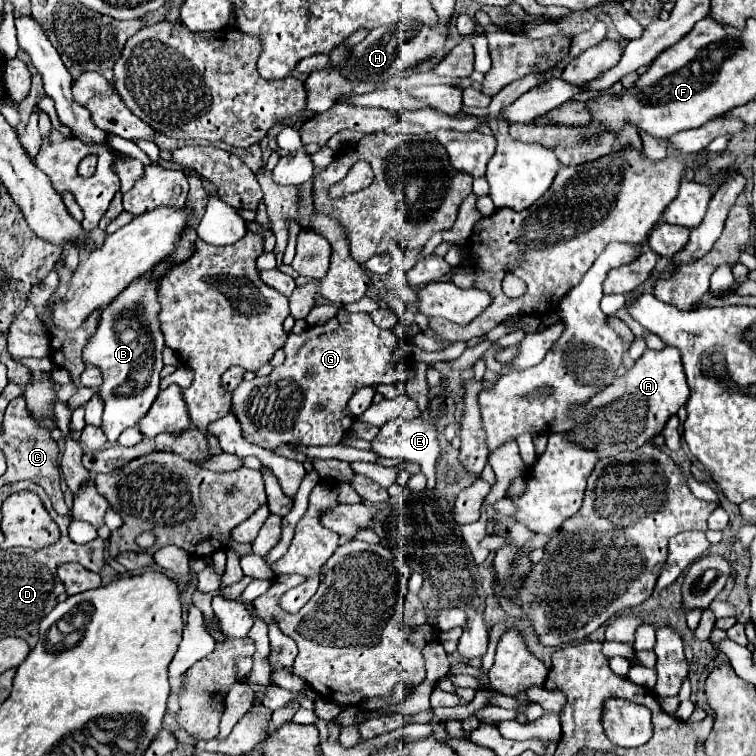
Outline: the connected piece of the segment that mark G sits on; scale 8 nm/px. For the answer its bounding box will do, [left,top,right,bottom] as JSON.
[232,308,407,451]

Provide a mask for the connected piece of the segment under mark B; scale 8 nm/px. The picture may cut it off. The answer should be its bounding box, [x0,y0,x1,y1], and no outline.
[84,274,164,442]

